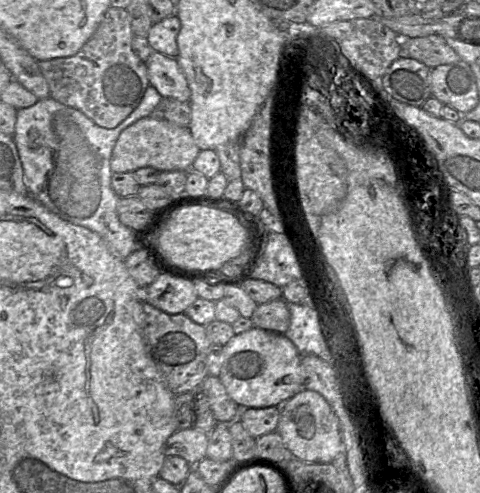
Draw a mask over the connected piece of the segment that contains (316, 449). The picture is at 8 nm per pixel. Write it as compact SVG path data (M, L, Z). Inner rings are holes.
M302 390L283 404L276 431L291 454L306 462L327 463L344 451L338 418L316 391Z

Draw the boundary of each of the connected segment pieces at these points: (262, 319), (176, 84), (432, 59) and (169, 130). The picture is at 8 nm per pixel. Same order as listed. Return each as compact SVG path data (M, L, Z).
M281 298L258 305L250 319L256 328L285 334L290 326L291 315L287 302Z
M154 51L146 61L146 72L150 85L157 89L162 98L189 102L188 82L176 58Z
M440 35L425 37L401 38L403 57L410 57L425 64L429 68L451 64L460 60L459 55Z
M148 116L137 120L120 133L112 151L110 168L115 173L135 172L144 167L159 172L189 171L199 152L188 128Z

